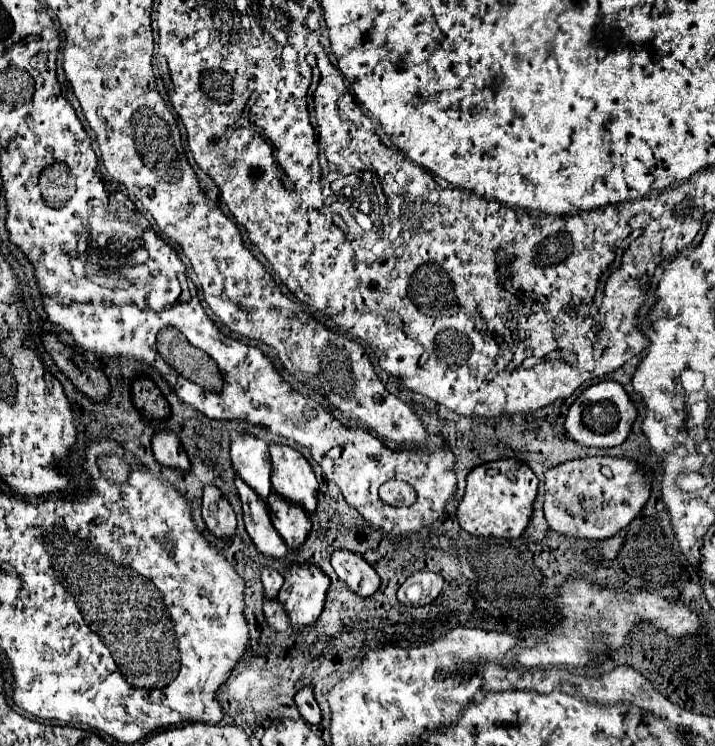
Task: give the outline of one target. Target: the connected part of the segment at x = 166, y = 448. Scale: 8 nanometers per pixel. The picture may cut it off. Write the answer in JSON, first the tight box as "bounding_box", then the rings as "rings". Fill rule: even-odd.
{"bounding_box":[152,433,190,473],"rings":[[[158,433],[152,439],[152,451],[154,457],[160,465],[164,467],[172,467],[172,469],[180,469],[184,473],[190,471],[190,463],[186,457],[186,451],[180,447],[180,439],[176,439],[176,435],[172,433]]]}

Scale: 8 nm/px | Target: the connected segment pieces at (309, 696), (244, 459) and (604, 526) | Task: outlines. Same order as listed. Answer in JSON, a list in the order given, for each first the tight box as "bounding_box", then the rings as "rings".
[{"bounding_box":[294,687,322,725],"rings":[[[304,687],[296,693],[294,697],[296,701],[296,707],[302,715],[302,719],[308,723],[308,725],[318,725],[320,719],[322,719],[322,711],[314,699],[314,693],[312,693],[312,687]]]},{"bounding_box":[230,435,270,499],"rings":[[[240,435],[232,439],[230,457],[234,473],[256,491],[260,499],[268,499],[270,487],[270,463],[268,463],[268,445],[252,435]]]},{"bounding_box":[544,457,650,541],"rings":[[[614,457],[574,459],[546,471],[544,517],[548,527],[560,535],[602,541],[622,531],[640,513],[648,497],[650,485],[634,461]]]}]

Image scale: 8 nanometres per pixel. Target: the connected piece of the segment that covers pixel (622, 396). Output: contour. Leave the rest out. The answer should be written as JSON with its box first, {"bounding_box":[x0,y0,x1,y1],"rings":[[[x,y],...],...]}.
{"bounding_box":[564,381,636,447],"rings":[[[602,381],[584,389],[570,405],[564,429],[568,437],[584,447],[616,447],[622,445],[636,419],[636,407],[616,381]]]}

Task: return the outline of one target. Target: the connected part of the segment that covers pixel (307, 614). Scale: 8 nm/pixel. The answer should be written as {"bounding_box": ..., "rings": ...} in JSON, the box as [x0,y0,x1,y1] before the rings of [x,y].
{"bounding_box":[278,567,330,631],"rings":[[[292,567],[284,573],[284,585],[280,589],[278,601],[282,603],[290,625],[294,631],[312,627],[320,617],[324,595],[330,579],[316,571],[316,567]]]}

